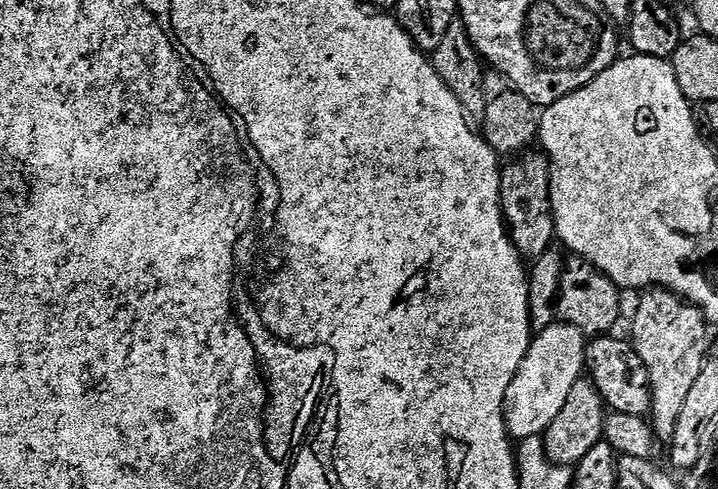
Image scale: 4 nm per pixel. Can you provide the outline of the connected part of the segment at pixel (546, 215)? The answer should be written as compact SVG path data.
M529 150L515 158L509 159L500 169L500 209L504 211L504 222L508 225L508 236L512 244L519 250L525 261L536 260L548 249L553 247L556 240L556 223L552 213L550 198L550 170L548 157L540 150Z

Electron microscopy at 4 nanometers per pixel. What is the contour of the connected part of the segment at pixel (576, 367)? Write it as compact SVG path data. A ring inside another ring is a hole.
M557 322L546 330L535 333L533 342L528 348L526 358L510 382L504 399L504 421L508 435L519 442L531 436L543 436L544 431L558 418L574 382L582 379L585 371L584 354L586 337L574 326Z

